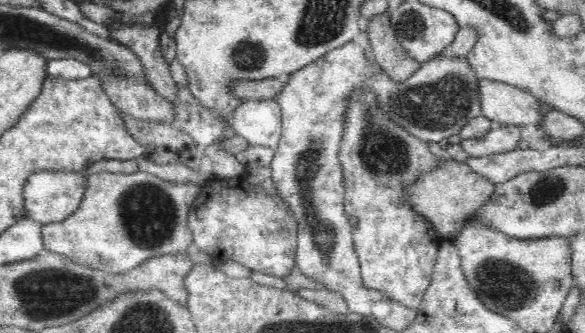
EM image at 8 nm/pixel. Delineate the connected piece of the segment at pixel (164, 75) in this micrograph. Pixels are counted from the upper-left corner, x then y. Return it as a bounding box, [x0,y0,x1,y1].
[108,21,178,116]

